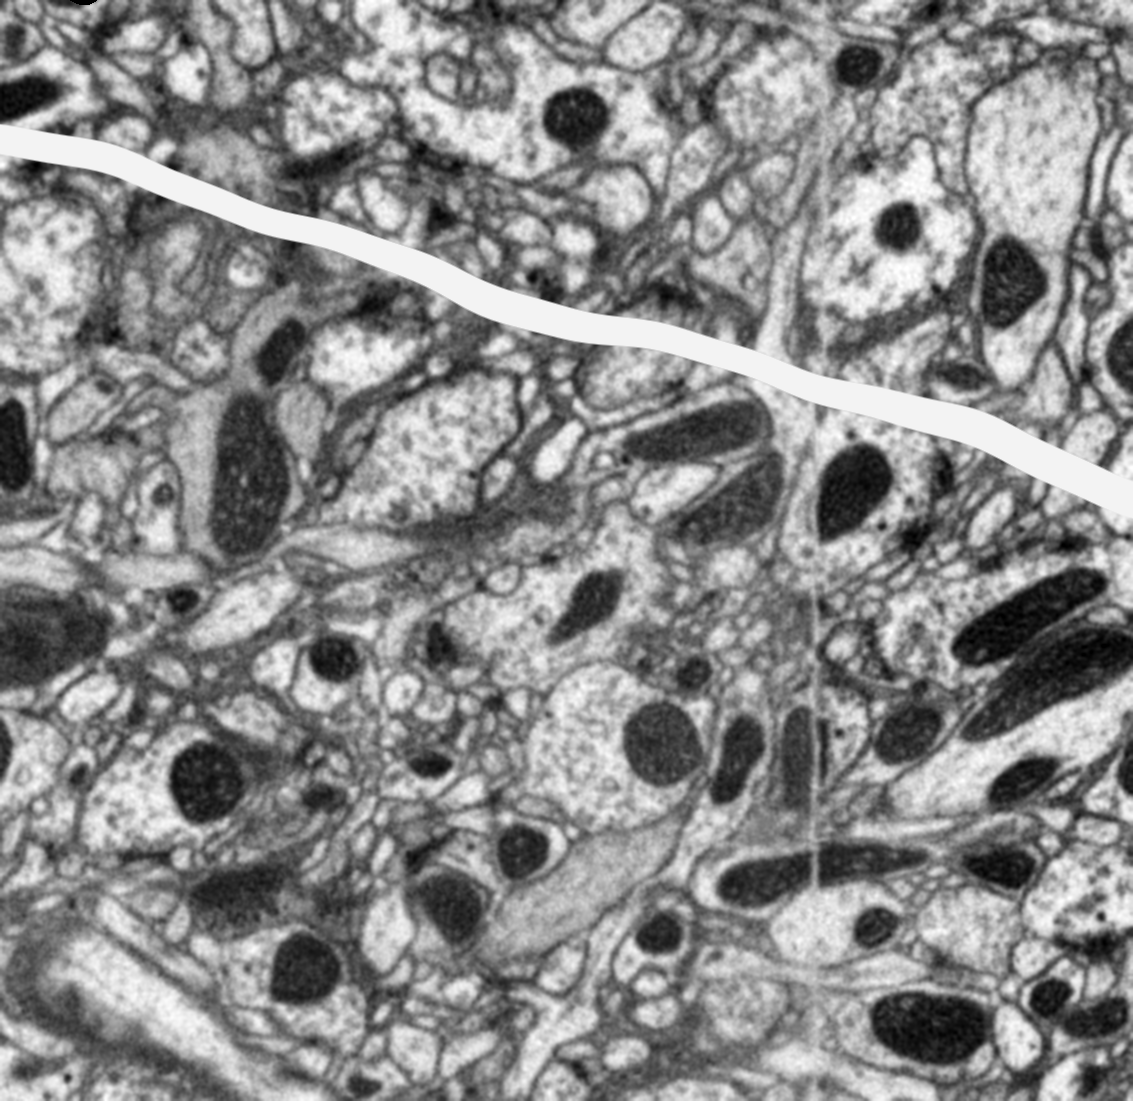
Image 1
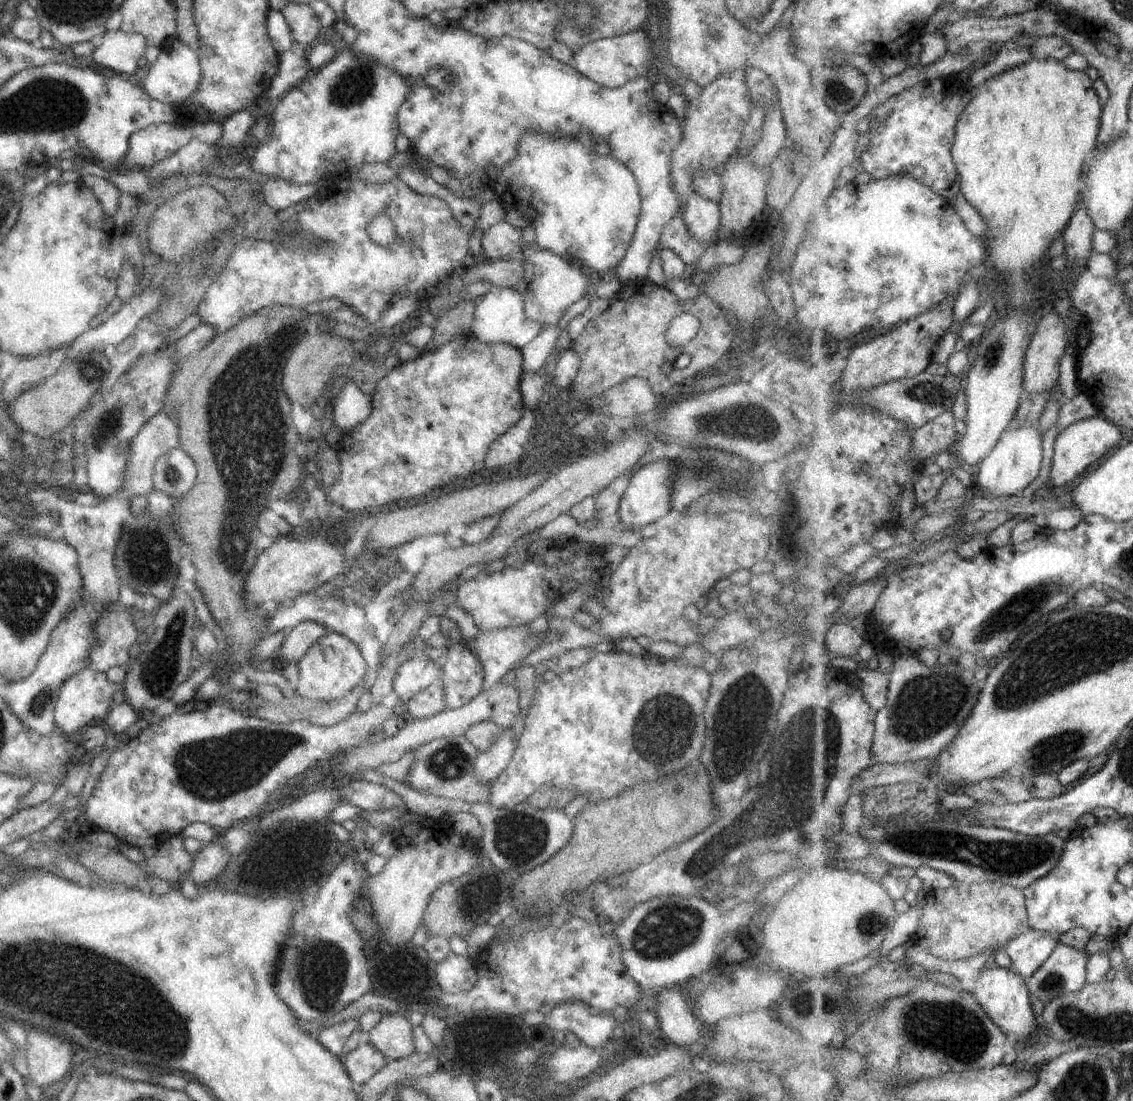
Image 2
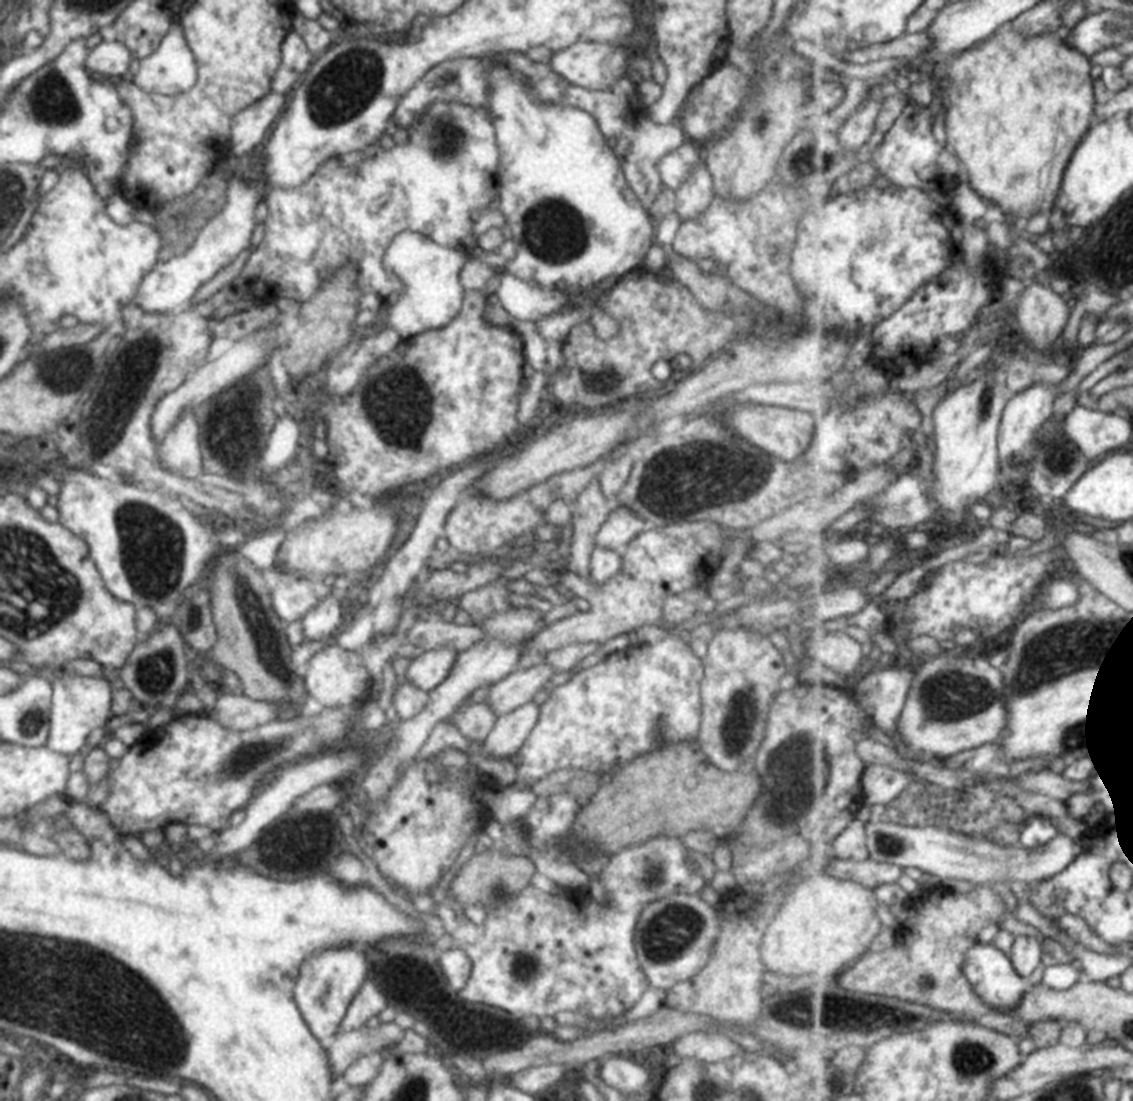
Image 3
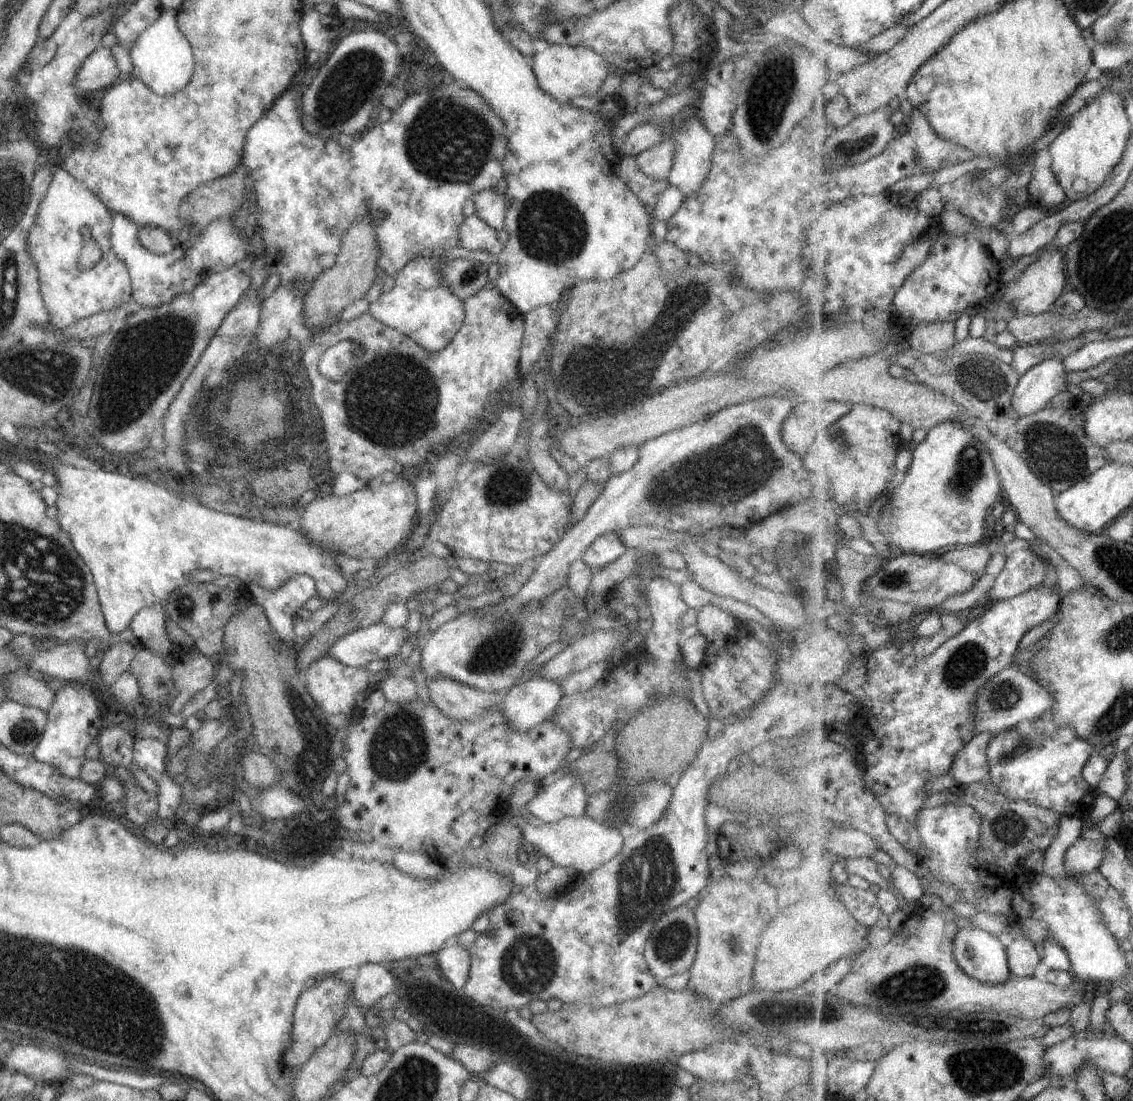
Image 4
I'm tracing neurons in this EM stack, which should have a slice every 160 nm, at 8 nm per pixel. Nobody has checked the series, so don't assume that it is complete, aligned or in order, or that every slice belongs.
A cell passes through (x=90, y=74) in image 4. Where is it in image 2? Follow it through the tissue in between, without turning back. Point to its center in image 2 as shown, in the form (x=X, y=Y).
(x=121, y=51)

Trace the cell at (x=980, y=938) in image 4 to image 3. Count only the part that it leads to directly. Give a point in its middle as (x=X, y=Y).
(x=993, y=976)

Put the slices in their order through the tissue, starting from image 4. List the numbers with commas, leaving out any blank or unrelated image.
4, 3, 2, 1

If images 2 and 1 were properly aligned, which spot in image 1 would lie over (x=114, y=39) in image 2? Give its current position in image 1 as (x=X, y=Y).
(x=118, y=26)

